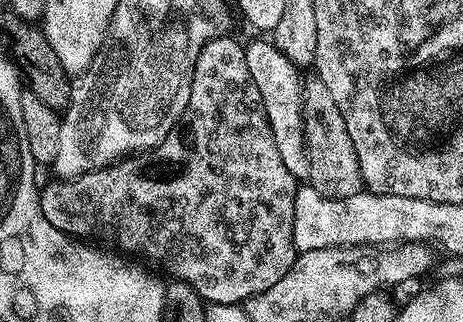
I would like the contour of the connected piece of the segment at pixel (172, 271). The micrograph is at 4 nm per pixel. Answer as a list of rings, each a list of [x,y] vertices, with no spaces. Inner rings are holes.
[[[222,37],[212,39],[202,49],[195,61],[193,80],[191,81],[191,101],[187,105],[185,116],[177,122],[174,134],[166,137],[159,146],[152,148],[152,155],[153,159],[149,160],[145,160],[145,157],[138,158],[141,160],[138,161],[137,168],[130,173],[129,179],[109,179],[110,168],[104,167],[98,171],[88,171],[86,175],[81,175],[72,181],[52,181],[53,183],[47,184],[46,187],[44,184],[39,191],[43,217],[47,217],[47,221],[51,221],[51,225],[55,225],[55,229],[59,229],[65,235],[78,241],[96,241],[98,244],[108,245],[126,256],[136,257],[146,264],[154,263],[154,265],[149,264],[154,268],[162,267],[169,277],[194,287],[209,305],[244,304],[254,295],[261,295],[267,289],[271,289],[289,272],[293,267],[294,259],[299,254],[297,246],[293,244],[293,217],[299,181],[294,175],[287,173],[287,165],[283,165],[283,157],[279,157],[279,149],[275,145],[275,137],[271,133],[269,119],[265,116],[265,108],[261,106],[257,98],[257,91],[249,80],[245,48],[240,42],[237,44],[233,37]]]

